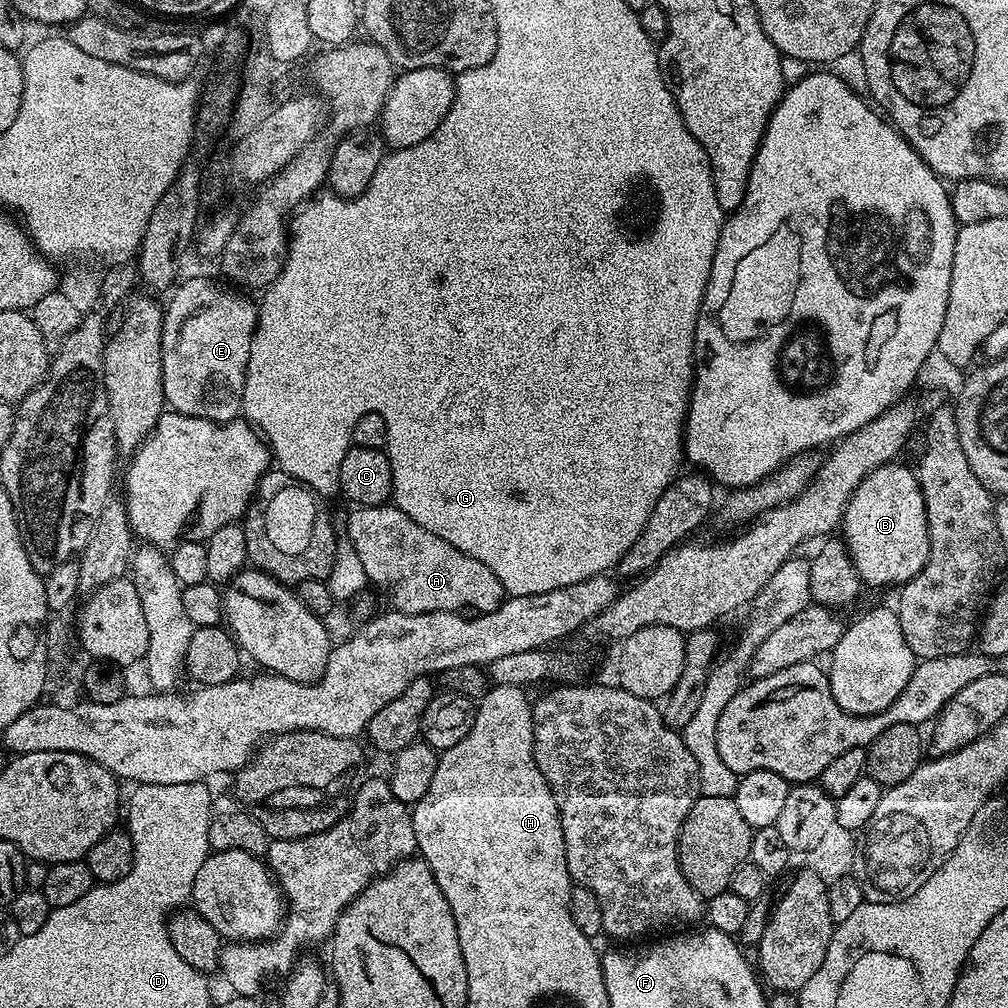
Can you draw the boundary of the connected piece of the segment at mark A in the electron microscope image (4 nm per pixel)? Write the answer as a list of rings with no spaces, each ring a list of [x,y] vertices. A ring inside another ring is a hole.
[[[386,503],[352,511],[356,512],[348,516],[347,539],[362,561],[369,581],[388,591],[395,611],[402,614],[458,612],[462,606],[474,606],[479,612],[492,612],[504,603],[504,587],[490,566],[482,566],[478,558],[470,558],[470,554],[462,554],[462,550],[438,538],[438,534],[430,534],[414,518],[402,514],[400,508]]]

